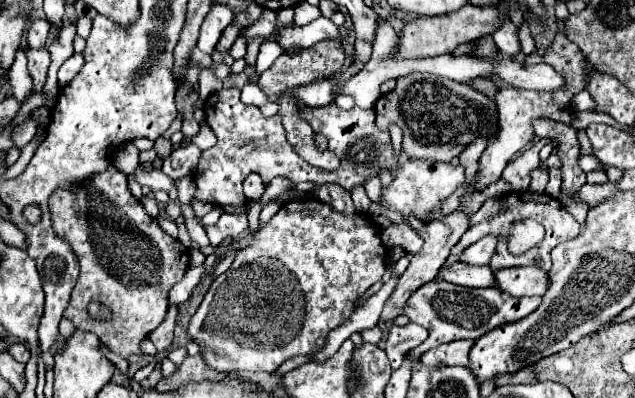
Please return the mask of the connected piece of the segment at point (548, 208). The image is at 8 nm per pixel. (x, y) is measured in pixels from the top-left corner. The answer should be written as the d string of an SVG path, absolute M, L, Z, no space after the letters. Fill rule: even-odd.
M512 191L512 193L506 193L506 195L500 195L500 203L502 203L500 213L498 213L494 219L482 221L482 223L474 225L472 229L468 229L466 235L452 247L451 255L460 254L466 249L466 245L472 245L476 243L478 239L486 237L486 235L496 235L496 237L498 237L498 244L489 264L492 271L529 265L536 265L536 267L540 267L540 269L544 269L544 271L550 271L550 267L552 267L550 251L552 251L556 245L560 245L560 243L564 243L564 241L568 241L568 239L574 239L574 237L580 233L580 229L582 229L582 227L572 219L572 215L568 215L568 211L564 211L564 207L560 205L558 199L554 199L554 197L550 197L550 195L544 195L544 193L531 191L516 193L516 191ZM516 215L518 215L518 219L536 219L538 223L542 223L542 225L546 227L546 237L544 237L544 241L536 247L536 251L528 251L526 255L520 255L520 257L514 257L514 255L508 251L508 227L514 223Z

